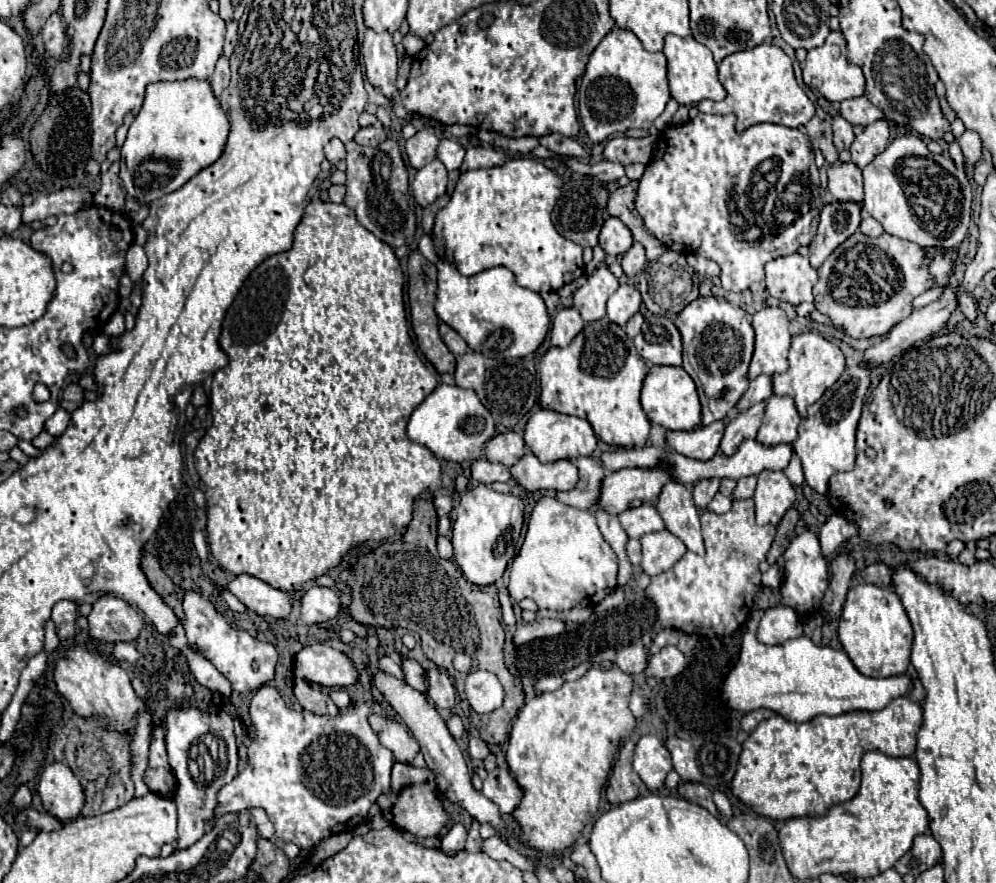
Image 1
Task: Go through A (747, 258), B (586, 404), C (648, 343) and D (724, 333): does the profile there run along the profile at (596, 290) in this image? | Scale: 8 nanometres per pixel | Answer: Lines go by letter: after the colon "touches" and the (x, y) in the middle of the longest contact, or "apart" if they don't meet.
A: apart
B: touches (595, 320)
C: apart
D: apart

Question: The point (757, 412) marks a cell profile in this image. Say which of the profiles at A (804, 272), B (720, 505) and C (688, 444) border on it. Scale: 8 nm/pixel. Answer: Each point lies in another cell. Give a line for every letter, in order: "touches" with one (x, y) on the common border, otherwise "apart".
A: apart
B: apart
C: touches (722, 436)

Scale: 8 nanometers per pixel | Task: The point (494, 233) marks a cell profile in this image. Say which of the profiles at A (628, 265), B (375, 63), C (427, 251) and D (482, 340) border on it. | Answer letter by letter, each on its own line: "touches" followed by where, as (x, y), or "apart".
A: apart
B: apart
C: touches (434, 247)
D: touches (489, 268)

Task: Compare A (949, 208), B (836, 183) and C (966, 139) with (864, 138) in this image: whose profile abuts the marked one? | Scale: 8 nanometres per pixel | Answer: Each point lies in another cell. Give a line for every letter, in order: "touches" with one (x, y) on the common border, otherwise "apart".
A: touches (875, 156)
B: touches (855, 165)
C: apart

